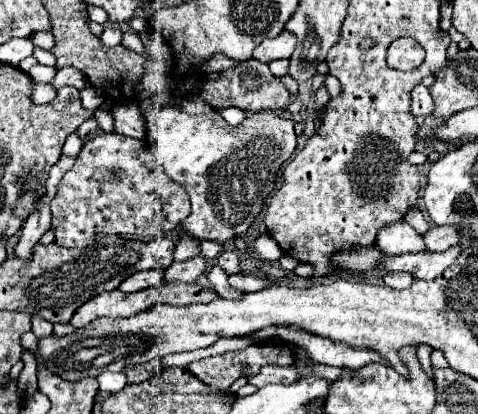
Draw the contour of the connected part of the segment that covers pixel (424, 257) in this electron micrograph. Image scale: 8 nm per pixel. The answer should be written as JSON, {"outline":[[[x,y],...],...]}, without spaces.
{"outline":[[[451,246],[445,252],[425,252],[425,254],[399,254],[385,258],[385,270],[409,272],[419,280],[433,280],[445,268],[449,268],[461,254],[461,246]]]}

